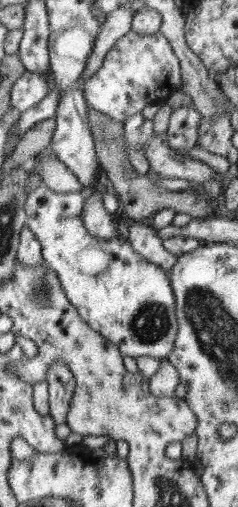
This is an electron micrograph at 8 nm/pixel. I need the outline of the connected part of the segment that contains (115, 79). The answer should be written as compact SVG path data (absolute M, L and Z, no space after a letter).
M131 29L115 41L103 64L85 80L83 90L89 107L124 124L131 115L143 111L149 103L165 101L172 90L185 91L183 86L180 58L165 34L157 31L143 35Z

